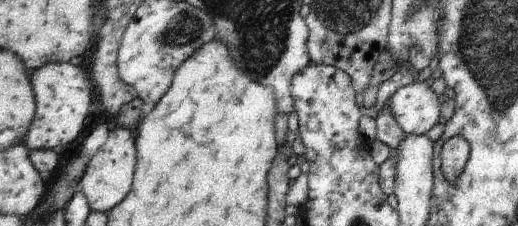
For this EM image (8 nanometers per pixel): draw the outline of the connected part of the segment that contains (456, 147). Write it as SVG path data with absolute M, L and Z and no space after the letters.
M452 136L442 143L440 150L440 171L448 182L456 180L469 157L469 146L464 138Z

